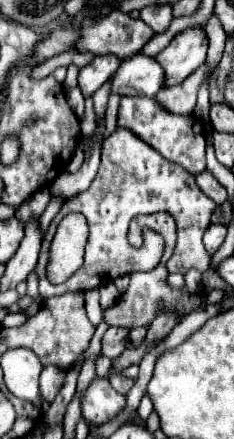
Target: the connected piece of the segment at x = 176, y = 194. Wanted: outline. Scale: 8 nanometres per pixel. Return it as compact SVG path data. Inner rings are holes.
M116 125L112 135L102 145L102 163L98 169L98 175L90 183L90 187L74 197L70 197L60 213L52 219L46 241L42 243L40 259L36 263L36 275L40 281L40 295L44 299L54 295L64 295L68 291L92 291L96 287L106 285L108 281L114 281L122 275L130 275L137 272L146 272L155 268L162 257L164 239L149 228L144 228L144 243L140 248L130 247L126 241L128 223L134 215L140 213L158 213L166 211L174 217L178 227L178 241L174 249L174 257L170 257L166 264L169 273L185 274L190 267L196 267L198 271L206 273L212 263L212 255L202 245L202 235L210 225L212 211L216 209L216 203L202 193L202 189L196 185L194 175L186 169L180 169L180 165L172 165L170 161L164 161L148 143L144 143L136 133L130 129L124 129ZM72 211L84 213L90 225L90 237L86 245L84 265L78 269L66 283L62 285L50 285L46 281L46 255L50 241L56 233L56 227L60 219Z

